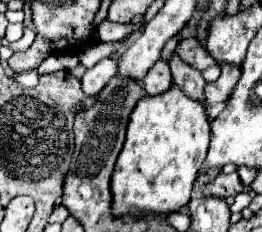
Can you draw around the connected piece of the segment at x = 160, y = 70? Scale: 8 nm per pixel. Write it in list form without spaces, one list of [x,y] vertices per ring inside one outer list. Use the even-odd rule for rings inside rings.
[[[157,61],[145,75],[143,79],[143,87],[147,91],[147,95],[161,95],[167,89],[171,89],[173,81],[171,81],[171,71],[169,65],[165,61]]]

